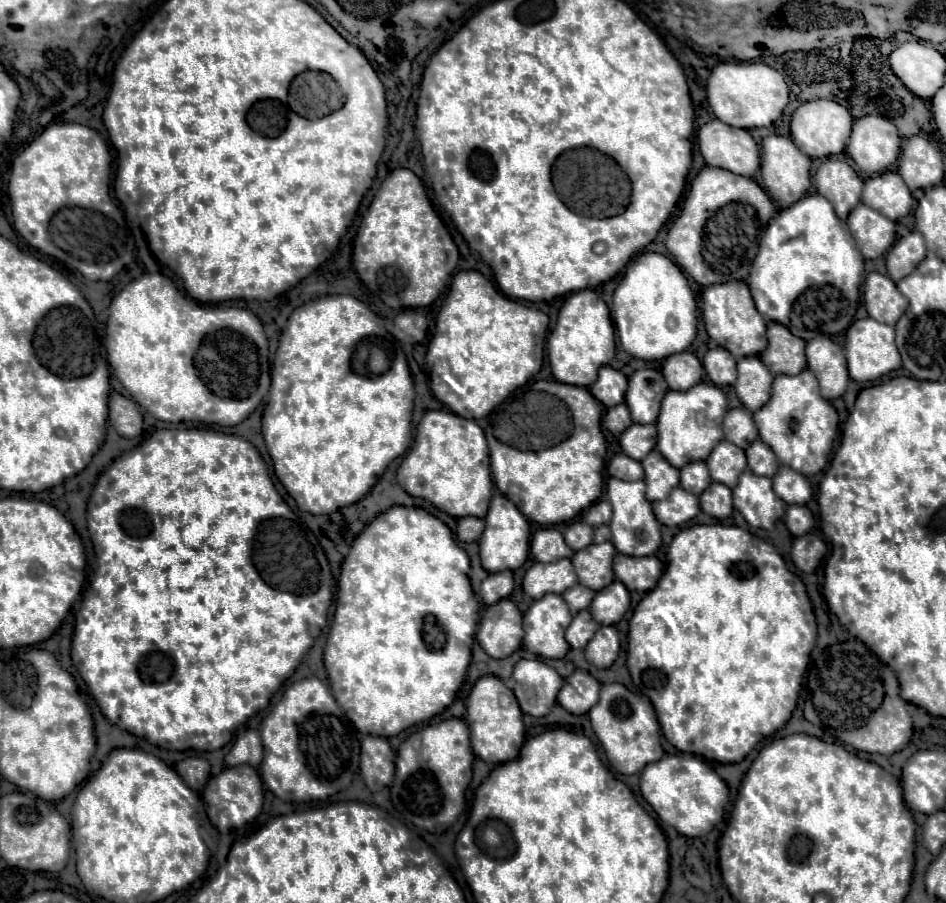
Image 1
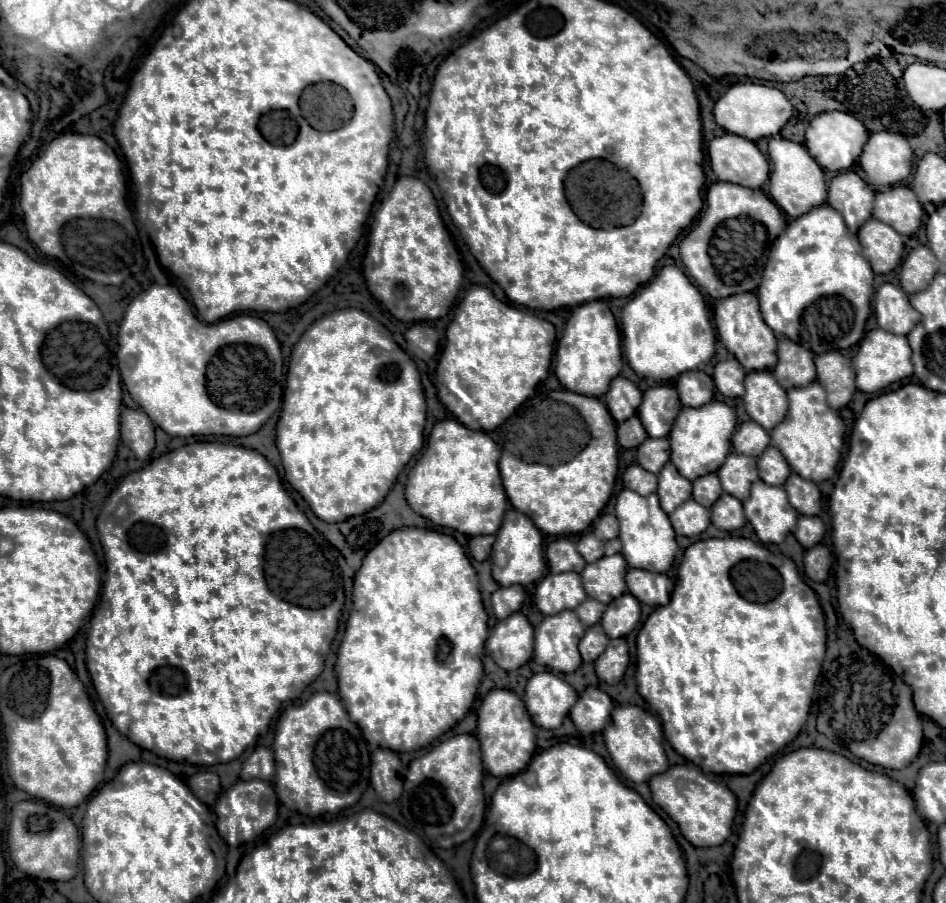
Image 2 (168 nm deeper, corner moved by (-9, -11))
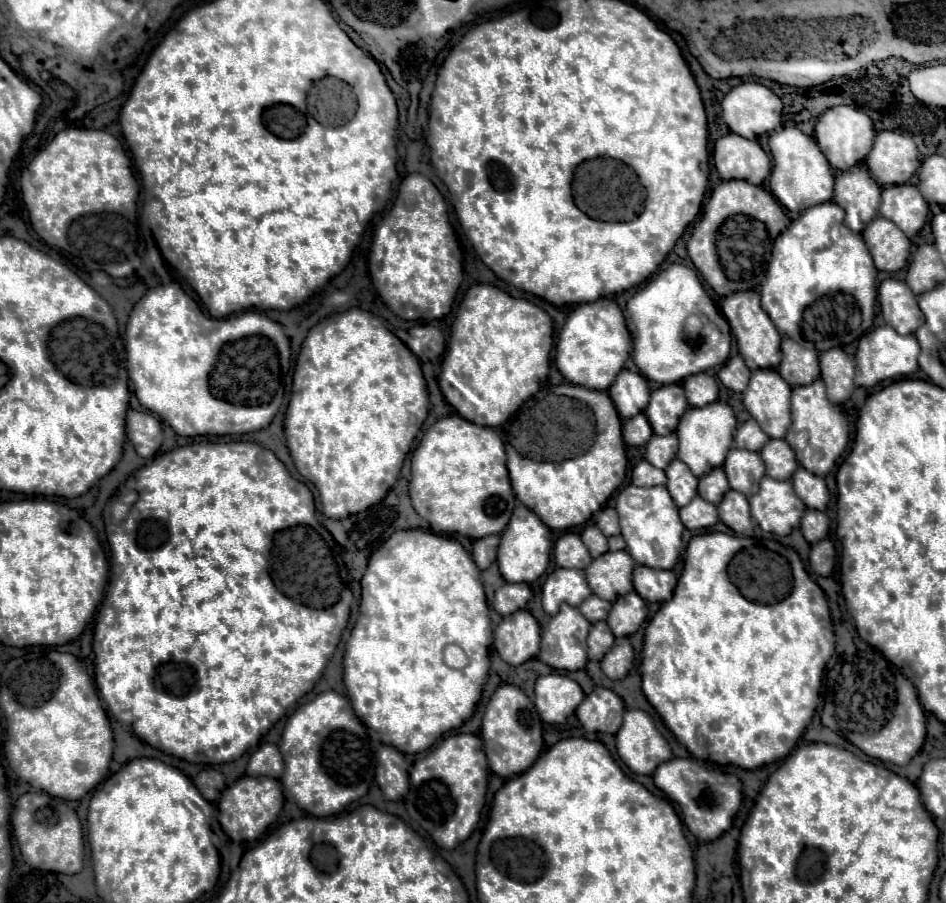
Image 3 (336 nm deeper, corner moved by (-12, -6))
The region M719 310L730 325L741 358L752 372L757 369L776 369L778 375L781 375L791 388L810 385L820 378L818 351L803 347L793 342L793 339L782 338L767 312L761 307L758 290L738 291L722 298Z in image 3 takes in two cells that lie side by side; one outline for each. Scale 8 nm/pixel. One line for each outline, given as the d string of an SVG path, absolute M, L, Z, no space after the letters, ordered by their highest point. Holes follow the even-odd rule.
M758 290L750 291L738 291L732 295L722 298L722 302L719 305L719 310L727 319L730 325L733 338L737 341L737 347L741 358L745 361L748 369L752 372L757 371L757 369L776 369L779 363L782 361L781 346L782 336L777 329L771 318L761 307L760 292Z
M782 338L780 346L782 361L776 370L791 388L810 385L820 378L818 351L803 347L789 338Z

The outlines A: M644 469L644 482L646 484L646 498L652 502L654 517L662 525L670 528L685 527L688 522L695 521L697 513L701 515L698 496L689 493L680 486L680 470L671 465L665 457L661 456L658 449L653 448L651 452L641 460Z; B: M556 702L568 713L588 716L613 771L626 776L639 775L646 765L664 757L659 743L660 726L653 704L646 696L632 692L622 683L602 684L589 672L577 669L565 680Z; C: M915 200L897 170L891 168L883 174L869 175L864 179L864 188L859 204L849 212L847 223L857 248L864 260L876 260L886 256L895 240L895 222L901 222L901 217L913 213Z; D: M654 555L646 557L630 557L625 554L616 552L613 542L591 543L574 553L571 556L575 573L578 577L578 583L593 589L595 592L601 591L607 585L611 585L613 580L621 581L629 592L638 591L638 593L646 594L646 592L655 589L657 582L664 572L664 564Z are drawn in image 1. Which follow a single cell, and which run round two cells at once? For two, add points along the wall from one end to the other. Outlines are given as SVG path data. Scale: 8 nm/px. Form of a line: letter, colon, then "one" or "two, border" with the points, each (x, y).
A: two, border (679, 486), (676, 486), (664, 499), (652, 502)
B: two, border (602, 684), (599, 689), (598, 699), (587, 714)
C: two, border (859, 202), (874, 208), (894, 222)
D: two, border (616, 552), (612, 558), (612, 571), (615, 579)

